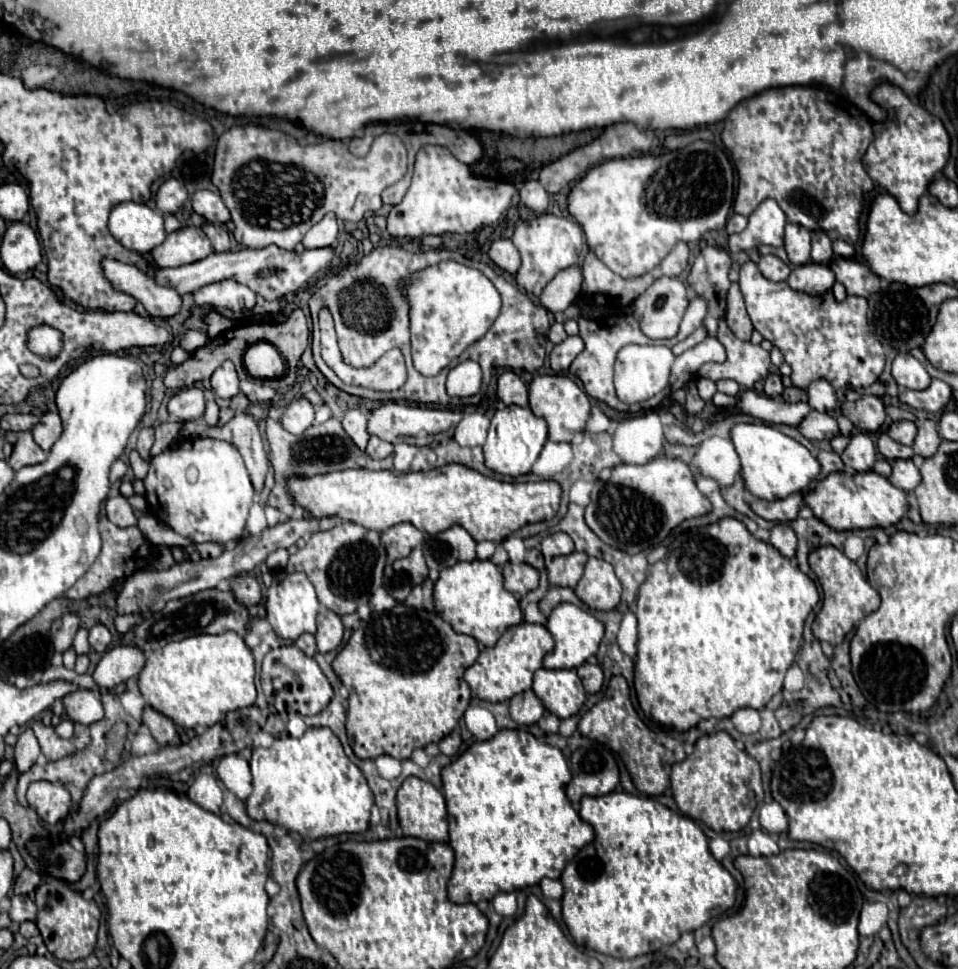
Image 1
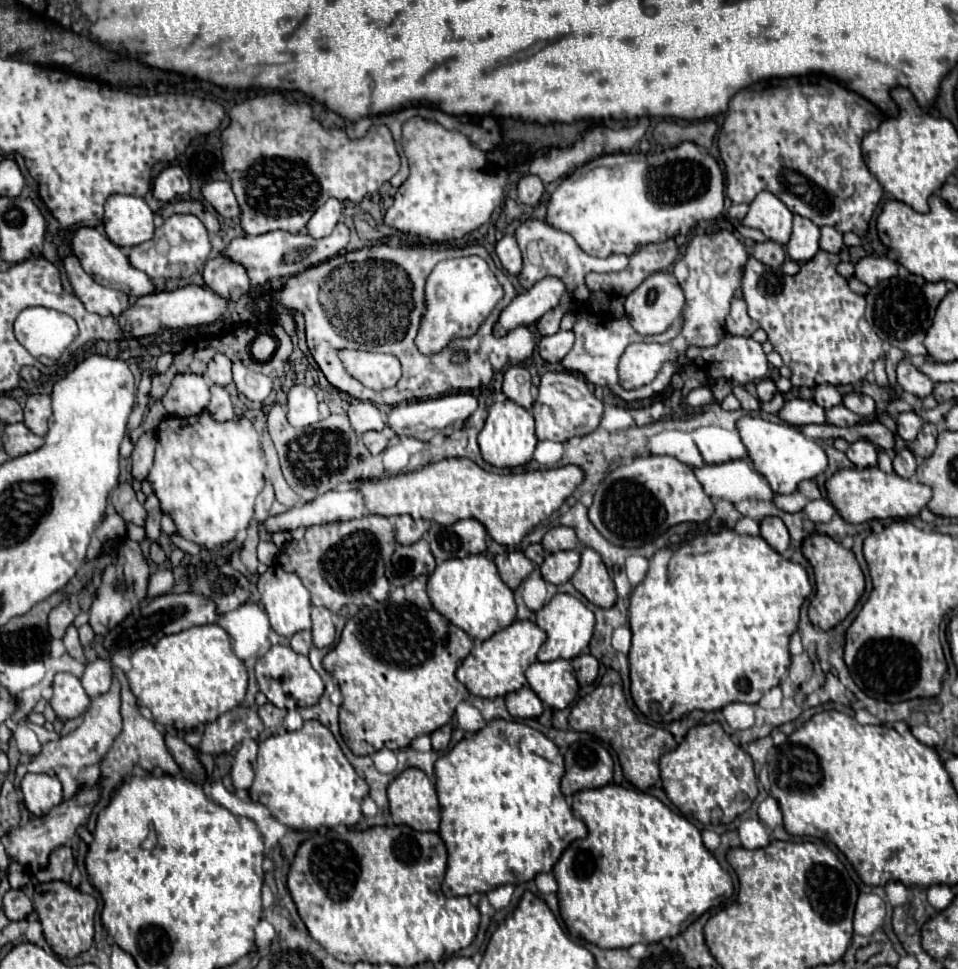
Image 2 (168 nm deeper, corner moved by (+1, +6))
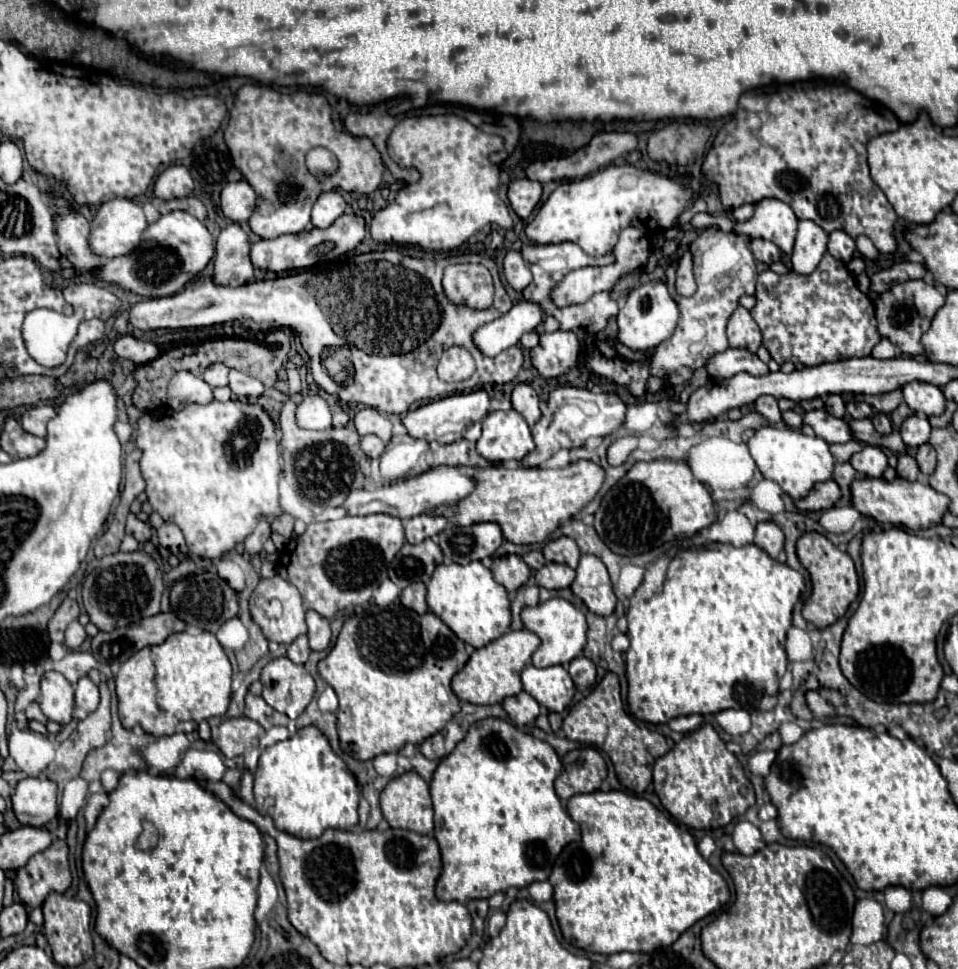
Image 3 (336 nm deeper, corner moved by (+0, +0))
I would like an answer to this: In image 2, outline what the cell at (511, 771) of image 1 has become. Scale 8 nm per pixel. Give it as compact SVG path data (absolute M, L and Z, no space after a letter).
M504 719L488 721L486 727L482 727L480 731L464 737L446 755L442 755L436 761L434 771L436 771L436 793L438 793L438 803L440 803L440 815L442 815L438 833L440 833L446 849L448 849L448 869L446 869L446 877L442 881L442 893L446 897L488 893L488 891L492 891L494 887L500 887L500 885L518 885L518 883L534 879L538 873L550 873L554 863L562 855L562 851L574 839L582 839L586 835L586 825L572 815L572 811L570 811L570 807L568 807L568 803L566 803L566 799L564 799L564 795L560 791L560 779L564 775L564 759L562 759L558 747L546 735L542 735L540 731L536 731L536 729L532 729L532 727L524 725L524 723L504 721Z

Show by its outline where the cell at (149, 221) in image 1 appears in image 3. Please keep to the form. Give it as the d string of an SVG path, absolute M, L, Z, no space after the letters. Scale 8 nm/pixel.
M109 199L91 221L91 249L101 257L121 257L139 245L143 229L147 219L135 201Z

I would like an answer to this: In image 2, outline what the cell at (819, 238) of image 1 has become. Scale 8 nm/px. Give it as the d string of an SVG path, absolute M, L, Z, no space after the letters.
M822 227L822 237L820 237L820 249L830 251L830 253L840 253L844 247L842 233L836 227Z

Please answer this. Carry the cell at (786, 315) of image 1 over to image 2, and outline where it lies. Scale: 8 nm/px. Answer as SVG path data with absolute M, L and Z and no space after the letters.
M822 249L814 259L802 263L802 271L792 277L766 267L754 257L746 263L742 291L748 313L766 331L784 365L792 369L790 381L794 387L814 389L822 383L858 383L872 371L874 361L884 355L882 339L874 335L864 319L864 297L850 291L846 279L836 271L838 263L838 255Z

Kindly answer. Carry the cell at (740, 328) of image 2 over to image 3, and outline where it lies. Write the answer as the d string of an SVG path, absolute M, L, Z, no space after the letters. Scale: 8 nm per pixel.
M737 307L727 325L727 337L731 347L747 349L755 353L761 345L761 331L745 307Z

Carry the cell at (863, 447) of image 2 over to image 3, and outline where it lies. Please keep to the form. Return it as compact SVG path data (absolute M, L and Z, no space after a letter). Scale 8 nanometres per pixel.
M865 445L863 451L859 451L851 457L851 465L867 477L881 477L887 467L887 457L879 447Z

